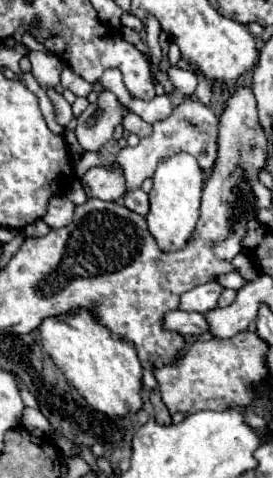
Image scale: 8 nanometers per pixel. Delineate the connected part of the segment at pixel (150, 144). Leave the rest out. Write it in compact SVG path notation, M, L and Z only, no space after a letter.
M185 98L183 104L179 104L167 120L153 124L153 134L149 138L141 138L137 146L125 146L113 156L113 168L123 170L125 188L127 192L133 192L141 188L145 178L151 178L157 164L169 160L171 156L187 152L195 156L199 166L203 170L211 168L217 160L217 118L209 106L199 104L195 98Z

